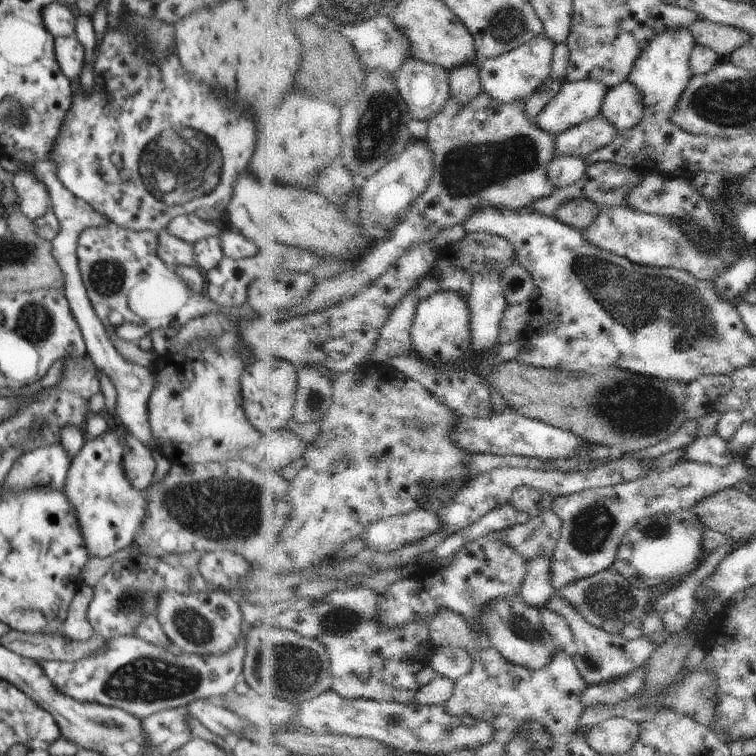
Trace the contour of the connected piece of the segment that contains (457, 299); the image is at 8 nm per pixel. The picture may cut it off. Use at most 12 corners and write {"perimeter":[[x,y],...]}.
{"perimeter":[[438,291],[411,330],[415,352],[434,364],[473,348],[468,298]]}

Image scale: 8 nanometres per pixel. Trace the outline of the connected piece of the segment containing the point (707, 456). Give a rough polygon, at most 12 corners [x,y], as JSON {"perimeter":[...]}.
{"perimeter":[[717,434],[697,436],[690,461],[725,467],[736,458]]}

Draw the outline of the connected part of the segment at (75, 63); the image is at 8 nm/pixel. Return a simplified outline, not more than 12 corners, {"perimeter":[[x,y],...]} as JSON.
{"perimeter":[[74,34],[55,37],[60,70],[69,80],[78,79],[85,50]]}

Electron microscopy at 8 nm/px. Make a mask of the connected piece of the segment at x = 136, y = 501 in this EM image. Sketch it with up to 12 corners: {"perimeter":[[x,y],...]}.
{"perimeter":[[107,430],[71,460],[63,493],[90,557],[130,546],[145,494]]}

